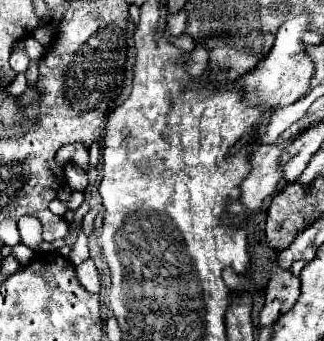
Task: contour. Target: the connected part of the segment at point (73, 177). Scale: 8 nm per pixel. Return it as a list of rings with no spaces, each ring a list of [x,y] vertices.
[[[80,166],[66,168],[66,182],[72,190],[84,190],[88,186],[88,176]]]

